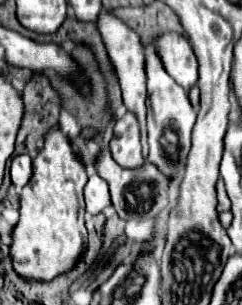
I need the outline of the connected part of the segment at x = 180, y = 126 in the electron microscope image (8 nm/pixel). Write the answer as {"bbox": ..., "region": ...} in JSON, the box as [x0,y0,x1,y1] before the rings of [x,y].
{"bbox":[146,49,196,185],"region":[[[154,49],[148,51],[146,57],[146,73],[148,73],[148,145],[150,145],[150,155],[148,161],[158,167],[160,173],[170,177],[172,183],[180,185],[186,169],[186,159],[190,153],[190,137],[192,137],[192,127],[196,123],[196,111],[192,109],[186,91],[172,81],[172,77],[162,69],[158,61],[158,53]]]}

